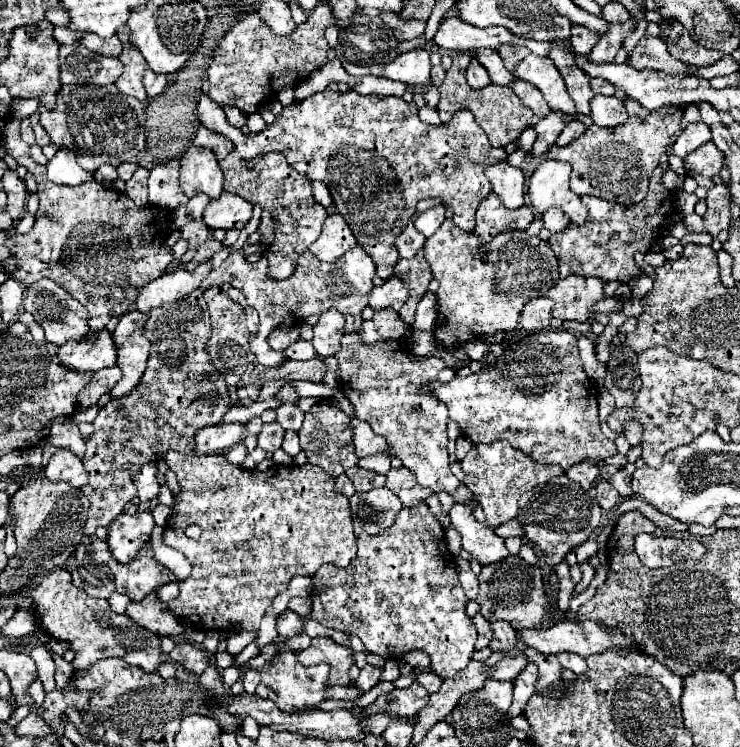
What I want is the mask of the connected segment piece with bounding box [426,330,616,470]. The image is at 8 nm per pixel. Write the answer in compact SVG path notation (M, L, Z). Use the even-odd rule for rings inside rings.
M542 330L526 336L524 340L508 346L494 370L486 366L478 374L466 378L454 376L450 382L430 382L426 392L434 392L442 404L448 406L448 416L454 420L464 436L472 438L474 444L490 444L494 440L508 440L514 448L526 452L532 460L540 464L558 464L564 470L582 460L604 460L616 454L616 446L600 430L598 402L594 388L584 372L584 364L578 354L578 338L570 332Z

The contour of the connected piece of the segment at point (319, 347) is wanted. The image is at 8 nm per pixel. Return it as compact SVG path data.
M330 308L320 314L320 320L314 326L314 338L312 338L314 350L320 356L334 356L340 350L344 324L346 324L346 318L336 308Z

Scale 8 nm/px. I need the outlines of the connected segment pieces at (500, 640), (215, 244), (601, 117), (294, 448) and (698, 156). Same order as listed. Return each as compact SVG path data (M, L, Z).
M494 622L492 630L494 630L494 638L490 642L490 648L494 652L496 650L508 652L508 650L512 650L516 646L518 636L516 636L516 630L510 624L506 624L506 622Z
M214 239L207 240L202 246L197 250L194 260L198 263L203 263L206 258L212 257L217 252L223 249L223 244Z
M596 94L590 100L592 106L592 118L598 126L618 126L628 120L628 112L624 108L624 102L616 96L602 96Z
M286 430L284 434L284 442L282 442L282 450L290 456L296 456L302 448L300 448L300 442L298 442L298 434L294 430Z
M708 142L700 148L696 148L694 152L690 152L686 158L684 158L684 166L686 166L686 174L692 176L692 174L702 174L702 176L716 176L720 174L722 166L724 166L724 154L722 150L716 148L714 142Z

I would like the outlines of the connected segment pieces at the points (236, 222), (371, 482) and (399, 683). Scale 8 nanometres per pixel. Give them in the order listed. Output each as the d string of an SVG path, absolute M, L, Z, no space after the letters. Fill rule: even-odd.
M222 192L222 196L218 200L212 200L206 210L204 210L204 222L208 228L216 230L240 230L244 228L252 218L252 204L248 204L246 200L242 200L236 194L228 194Z
M354 466L354 468L346 470L346 476L354 482L356 492L368 492L372 488L378 488L378 486L386 484L386 476L384 474L370 472L370 470L364 470L360 466Z
M412 668L412 672L410 672L408 676L400 674L400 676L394 680L394 686L396 686L396 688L406 688L406 686L410 686L420 672L432 672L432 668Z

